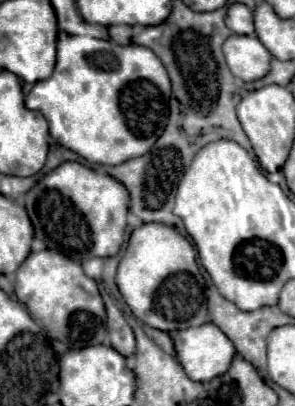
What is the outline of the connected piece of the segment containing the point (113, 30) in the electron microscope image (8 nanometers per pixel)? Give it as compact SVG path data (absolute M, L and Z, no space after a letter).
M114 24L114 26L108 26L108 34L118 44L130 44L132 28L126 26L126 24Z

